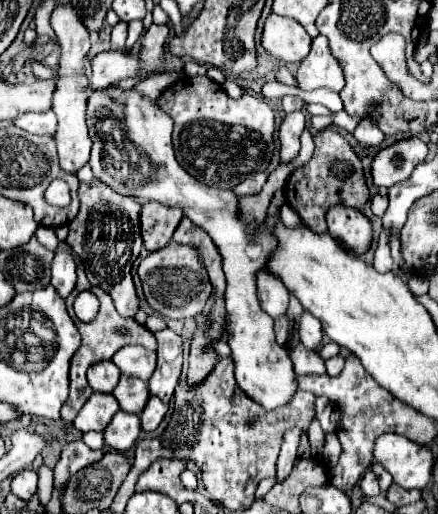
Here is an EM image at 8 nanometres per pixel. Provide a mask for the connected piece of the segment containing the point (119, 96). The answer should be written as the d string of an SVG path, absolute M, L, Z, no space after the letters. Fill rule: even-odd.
M120 87L94 91L88 99L88 129L94 141L90 157L94 177L140 203L158 201L162 205L182 209L192 223L212 237L218 253L222 255L222 267L226 273L226 335L232 349L234 377L242 391L262 407L272 411L286 405L298 389L294 379L296 373L288 351L276 343L274 319L260 309L260 301L256 297L256 275L264 267L270 249L274 249L274 237L270 237L270 233L262 235L262 225L258 225L260 237L248 237L250 225L238 219L240 197L234 191L210 189L200 181L194 181L194 177L178 165L170 139L170 117L138 91Z

